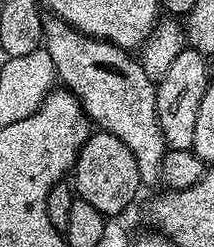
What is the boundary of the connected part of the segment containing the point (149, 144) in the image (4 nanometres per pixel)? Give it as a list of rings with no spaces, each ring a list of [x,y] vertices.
[[[46,17],[42,21],[42,37],[48,57],[52,57],[54,74],[60,80],[61,86],[74,94],[80,101],[86,118],[99,131],[112,133],[112,137],[120,137],[128,149],[132,149],[132,157],[136,157],[136,169],[140,169],[143,184],[157,184],[159,182],[160,161],[167,151],[164,133],[160,133],[160,121],[156,117],[156,93],[158,92],[155,80],[144,73],[141,62],[134,59],[129,50],[110,43],[107,39],[86,35],[78,31],[59,17]]]

